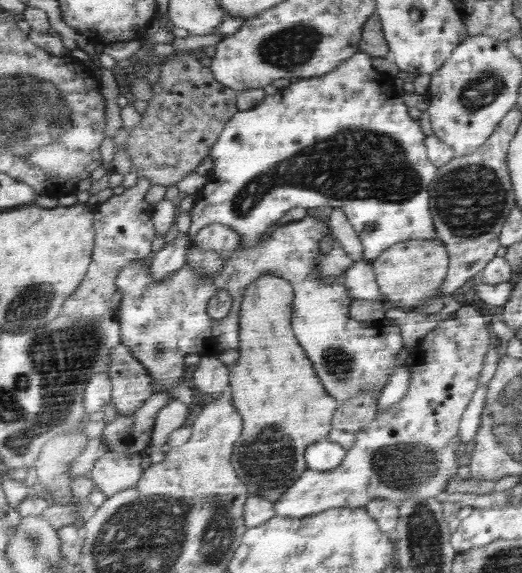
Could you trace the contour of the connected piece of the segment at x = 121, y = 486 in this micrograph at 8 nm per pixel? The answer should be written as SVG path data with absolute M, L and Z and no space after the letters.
M116 451L106 453L94 470L91 477L97 487L108 498L120 494L122 491L135 487L144 477L144 454L119 454Z

